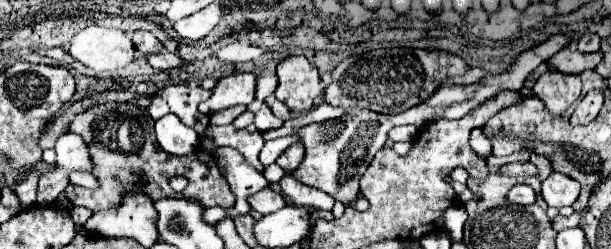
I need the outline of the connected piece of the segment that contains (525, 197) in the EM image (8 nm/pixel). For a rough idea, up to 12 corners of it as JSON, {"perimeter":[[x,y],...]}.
{"perimeter":[[517,184],[509,192],[509,200],[519,206],[533,204],[535,192],[531,186]]}

